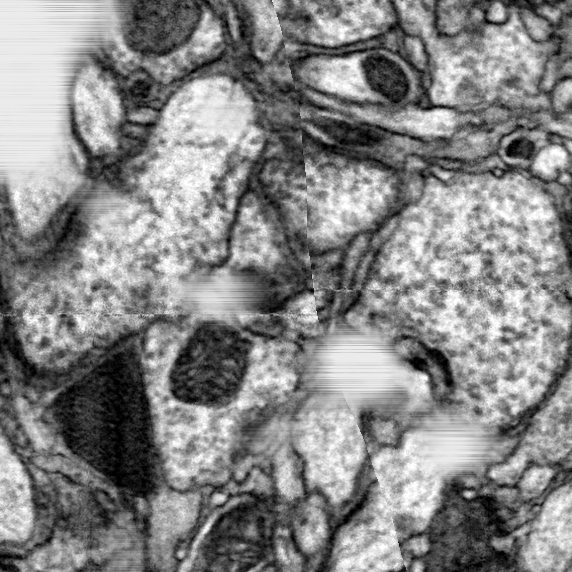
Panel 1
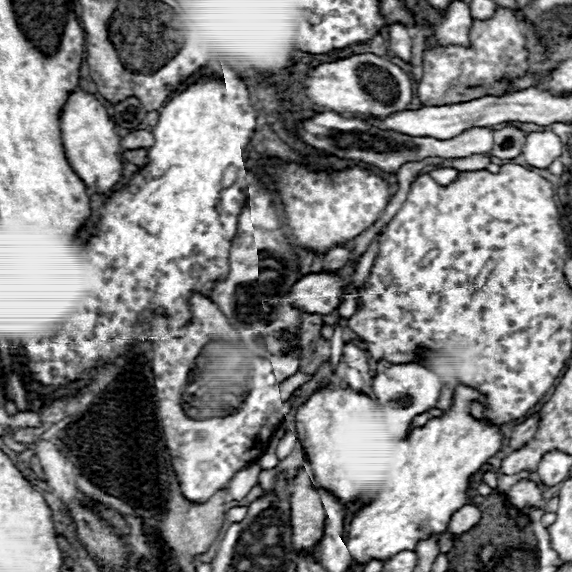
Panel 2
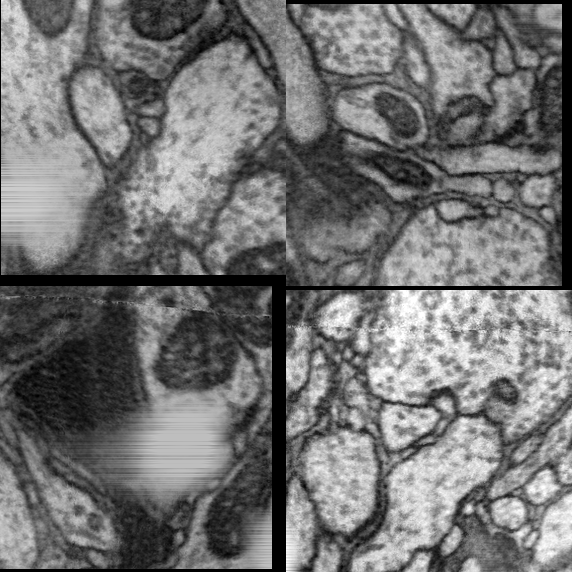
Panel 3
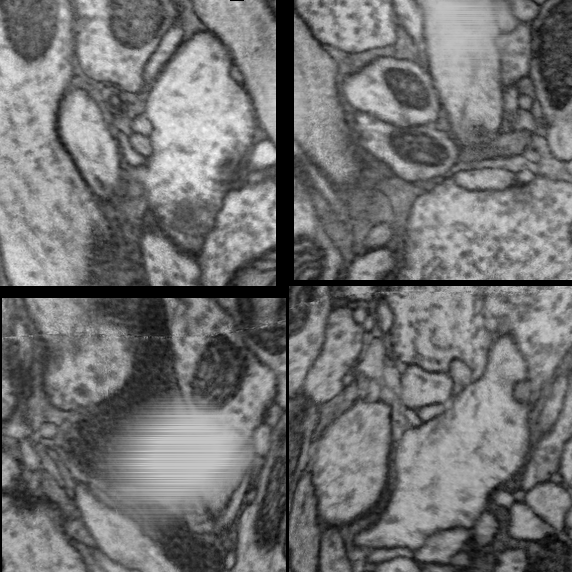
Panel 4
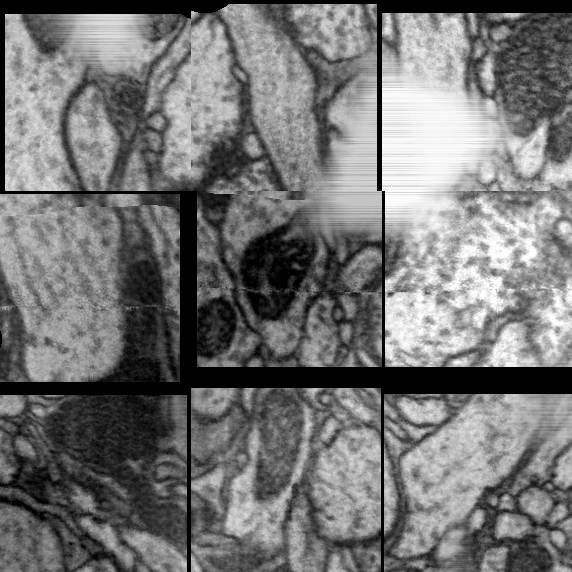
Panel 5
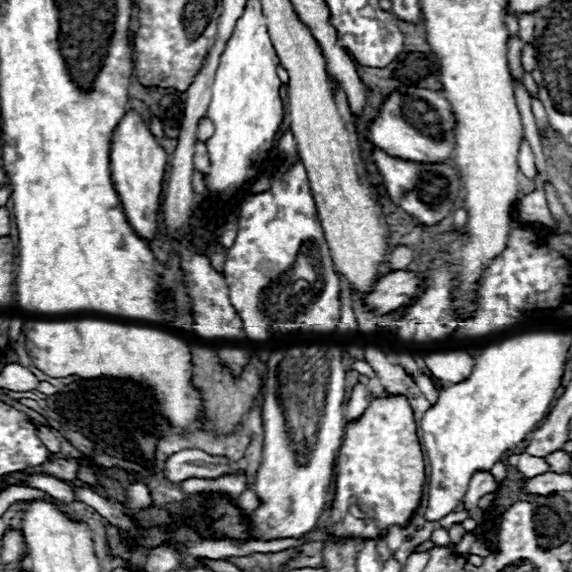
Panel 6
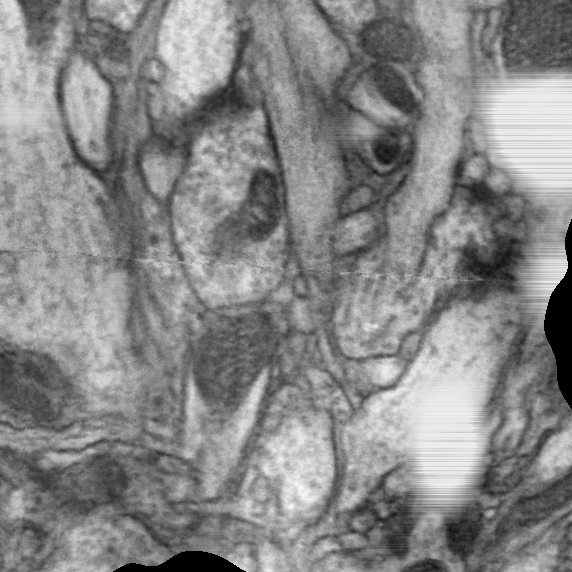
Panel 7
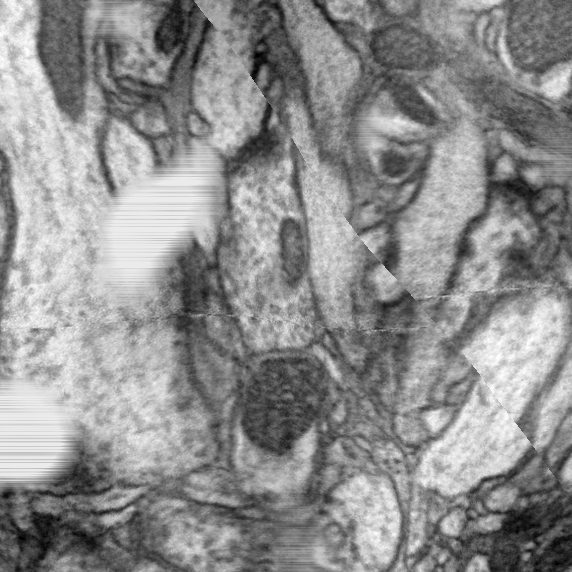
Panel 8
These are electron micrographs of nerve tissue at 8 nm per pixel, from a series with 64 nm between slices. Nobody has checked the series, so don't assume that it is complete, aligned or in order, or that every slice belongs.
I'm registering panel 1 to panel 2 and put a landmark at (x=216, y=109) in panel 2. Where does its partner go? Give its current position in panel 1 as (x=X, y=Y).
(x=225, y=91)

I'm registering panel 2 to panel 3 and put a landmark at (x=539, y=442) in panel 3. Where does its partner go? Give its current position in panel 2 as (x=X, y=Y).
(x=544, y=408)

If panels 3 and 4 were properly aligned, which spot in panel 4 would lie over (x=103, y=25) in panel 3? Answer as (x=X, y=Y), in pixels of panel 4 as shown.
(x=80, y=37)

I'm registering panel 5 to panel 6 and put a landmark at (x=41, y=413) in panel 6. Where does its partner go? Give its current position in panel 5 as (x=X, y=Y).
(x=29, y=434)

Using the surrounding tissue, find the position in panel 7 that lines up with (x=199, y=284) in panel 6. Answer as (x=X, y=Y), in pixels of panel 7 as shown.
(x=142, y=216)

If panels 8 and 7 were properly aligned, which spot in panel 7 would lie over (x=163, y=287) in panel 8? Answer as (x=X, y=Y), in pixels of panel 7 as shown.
(x=113, y=229)

